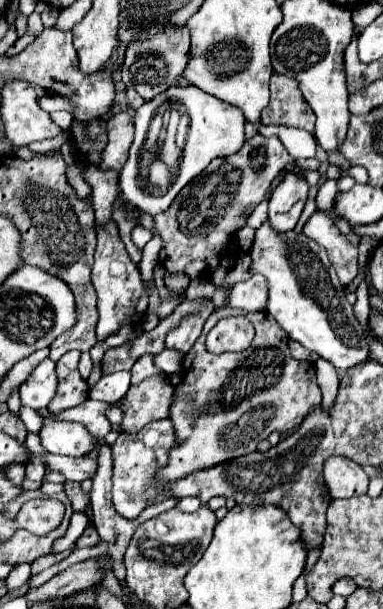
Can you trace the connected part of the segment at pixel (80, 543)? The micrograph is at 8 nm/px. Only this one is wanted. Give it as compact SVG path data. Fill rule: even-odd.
M89 505L89 508L87 508L87 516L89 518L89 526L83 534L77 539L75 543L75 549L77 548L84 548L84 547L92 547L94 545L97 545L100 537L96 531L95 526L93 524L93 512L91 505Z

